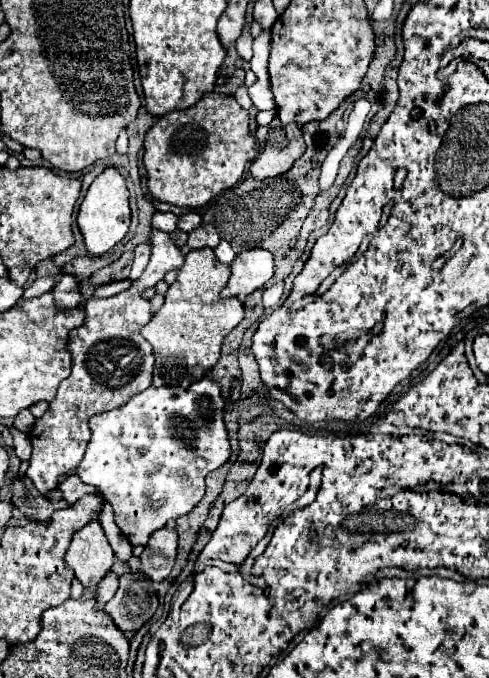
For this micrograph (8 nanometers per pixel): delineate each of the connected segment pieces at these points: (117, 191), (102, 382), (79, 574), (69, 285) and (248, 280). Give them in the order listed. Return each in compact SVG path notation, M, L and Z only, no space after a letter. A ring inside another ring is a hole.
M105 168L89 186L87 196L81 202L79 214L77 214L77 224L89 254L101 256L109 248L113 248L117 242L121 242L129 230L129 222L131 222L131 210L129 210L129 192L127 192L125 180L115 168Z
M151 230L149 234L151 258L139 280L121 296L103 298L103 300L87 300L85 304L85 322L81 328L69 332L67 350L73 358L71 376L63 382L63 388L57 390L53 402L49 402L47 414L43 414L33 428L29 430L29 438L33 444L33 454L29 460L27 476L33 480L35 488L45 494L57 488L63 476L75 472L79 462L83 460L85 446L89 442L89 418L127 404L133 396L147 390L151 386L151 370L153 370L153 348L141 336L141 328L151 320L151 304L147 300L139 300L139 292L149 286L155 286L171 268L181 268L183 254L171 240L167 232Z
M89 520L71 538L65 554L65 564L75 572L75 578L93 592L99 580L111 570L113 550L103 534L99 520Z
M63 274L53 290L53 300L55 300L55 308L59 310L71 310L81 302L81 292L79 292L79 284L75 282L75 278L71 274Z
M263 248L241 252L231 264L231 278L221 292L223 298L247 296L273 278L273 256Z

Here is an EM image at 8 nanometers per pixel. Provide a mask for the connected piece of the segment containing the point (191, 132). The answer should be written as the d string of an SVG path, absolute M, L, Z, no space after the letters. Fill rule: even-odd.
M207 92L193 108L177 110L161 116L157 124L145 136L143 164L147 168L147 188L153 198L185 210L199 210L207 206L221 192L235 188L243 176L247 164L259 154L257 140L249 134L248 110L243 110L233 96L219 92Z

